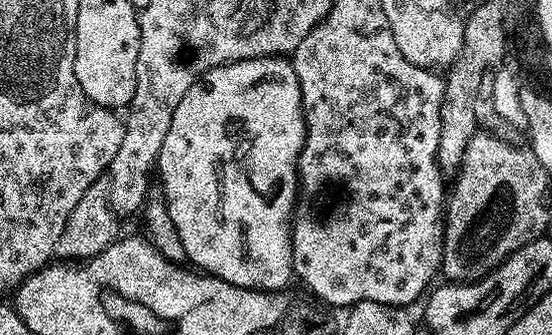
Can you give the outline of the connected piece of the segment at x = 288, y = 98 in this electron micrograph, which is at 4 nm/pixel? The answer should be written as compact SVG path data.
M263 56L223 64L217 68L211 68L203 76L199 76L194 82L194 86L190 86L190 90L186 90L182 102L178 102L178 106L174 106L174 118L170 118L170 130L166 130L166 139L162 141L158 161L158 173L160 172L158 184L163 191L166 206L170 210L170 218L174 218L178 238L182 238L182 246L186 249L189 261L199 271L209 276L222 278L239 288L258 288L266 292L287 289L288 279L291 281L294 276L292 270L292 210L296 207L298 165L303 148L304 107L302 107L298 74L294 74L291 59L283 56Z

